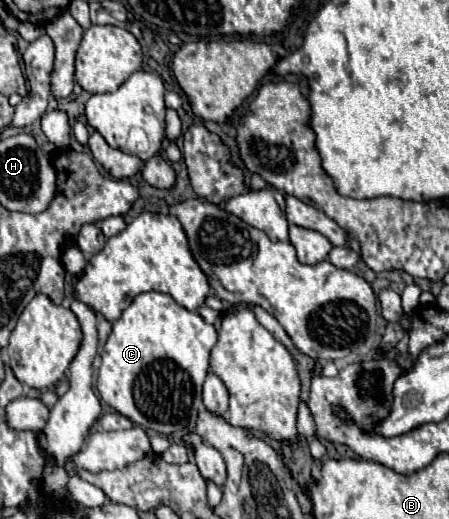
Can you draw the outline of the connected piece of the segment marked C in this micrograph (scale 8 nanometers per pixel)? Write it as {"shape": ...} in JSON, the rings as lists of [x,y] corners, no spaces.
{"shape":[[[149,291],[137,295],[123,315],[113,323],[113,331],[101,351],[101,365],[97,371],[97,389],[101,399],[129,417],[135,425],[149,427],[157,433],[171,435],[191,427],[197,421],[201,401],[201,387],[209,373],[209,353],[217,343],[217,331],[199,313],[177,305],[169,295]]]}

